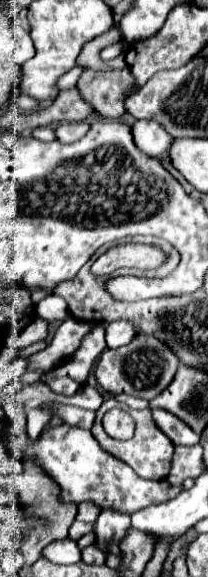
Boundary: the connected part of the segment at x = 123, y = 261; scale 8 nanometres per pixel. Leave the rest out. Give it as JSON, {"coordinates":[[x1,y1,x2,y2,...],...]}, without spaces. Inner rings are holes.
{"coordinates":[[118,244,92,264,92,274,112,274,118,268,138,268,138,270,156,270,168,262,168,254,160,246,152,244]]}

